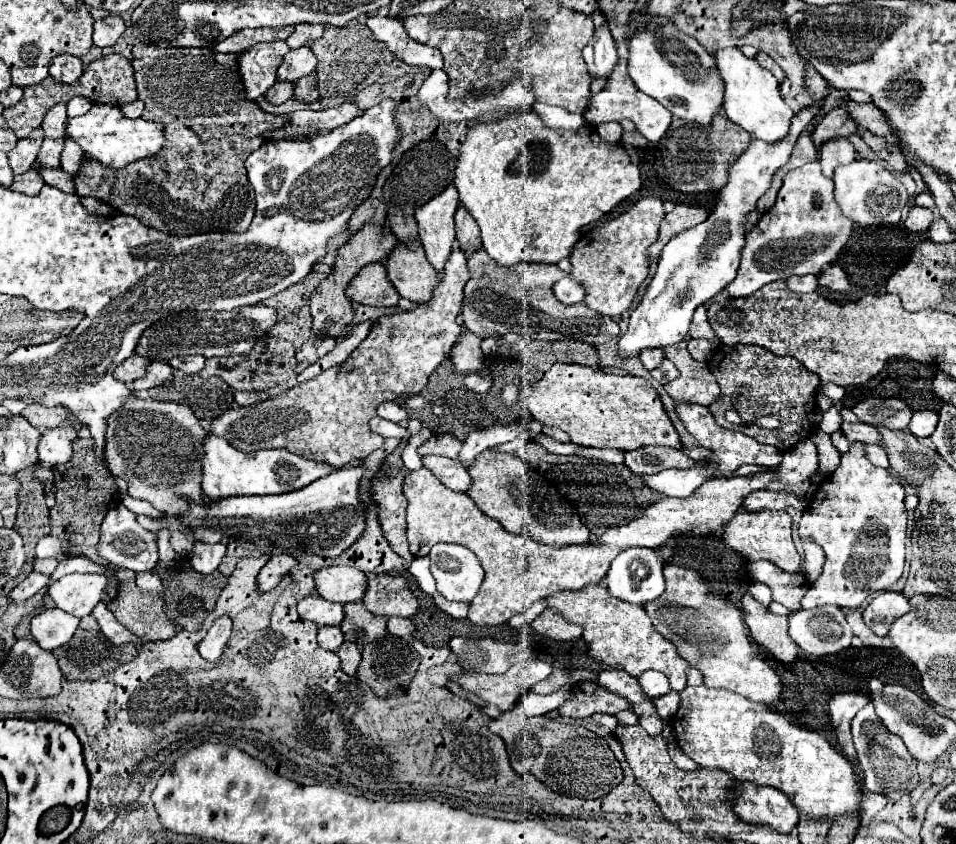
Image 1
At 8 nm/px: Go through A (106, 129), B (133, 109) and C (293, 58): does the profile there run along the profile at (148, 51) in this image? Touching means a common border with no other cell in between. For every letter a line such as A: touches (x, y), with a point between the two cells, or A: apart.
A: touches (152, 121)
B: touches (144, 105)
C: apart

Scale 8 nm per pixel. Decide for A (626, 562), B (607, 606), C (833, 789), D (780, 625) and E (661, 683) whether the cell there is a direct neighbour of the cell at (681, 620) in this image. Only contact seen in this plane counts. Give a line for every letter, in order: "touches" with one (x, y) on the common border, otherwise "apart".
A: touches (663, 590)
B: touches (665, 637)
C: touches (738, 694)
D: touches (747, 629)
E: apart

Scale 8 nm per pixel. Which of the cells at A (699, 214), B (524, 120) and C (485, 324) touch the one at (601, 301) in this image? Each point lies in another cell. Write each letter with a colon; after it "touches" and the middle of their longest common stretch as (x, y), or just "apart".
A: touches (656, 239)
B: touches (576, 243)
C: touches (606, 314)

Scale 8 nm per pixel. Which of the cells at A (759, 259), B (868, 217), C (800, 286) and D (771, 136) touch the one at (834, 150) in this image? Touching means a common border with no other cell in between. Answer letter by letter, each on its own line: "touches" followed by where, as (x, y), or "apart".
A: touches (822, 171)
B: touches (842, 164)
C: apart
D: apart

